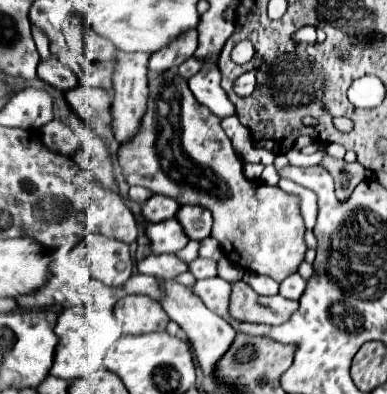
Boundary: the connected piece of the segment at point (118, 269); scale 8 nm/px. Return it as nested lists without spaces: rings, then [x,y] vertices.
[[[88,235],[78,247],[90,273],[108,287],[120,287],[132,275],[134,263],[128,245],[110,237]]]

